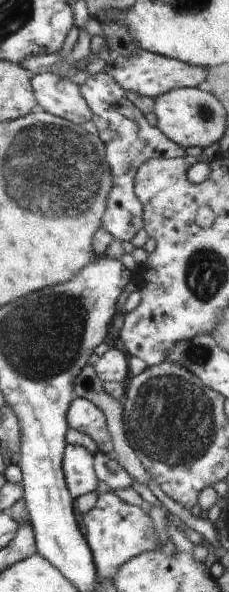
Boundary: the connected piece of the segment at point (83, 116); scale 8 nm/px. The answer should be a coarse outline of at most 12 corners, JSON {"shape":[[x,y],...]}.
{"shape":[[58,74],[31,79],[38,107],[82,125],[92,119],[80,86]]}

